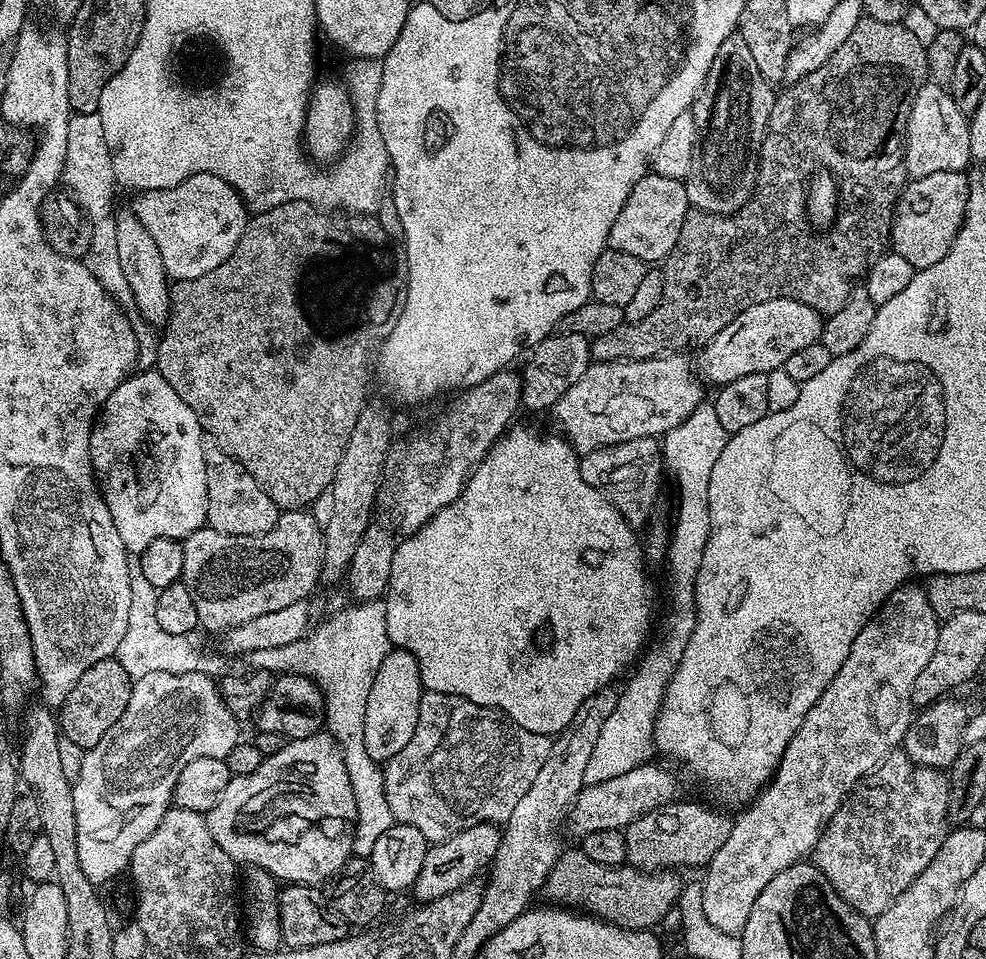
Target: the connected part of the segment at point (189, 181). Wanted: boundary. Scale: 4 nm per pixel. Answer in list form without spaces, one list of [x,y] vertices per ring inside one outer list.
[[[205,172],[186,178],[178,186],[139,193],[135,199],[131,211],[154,234],[162,266],[173,281],[202,278],[214,266],[222,266],[238,246],[250,219],[244,199],[222,178]]]

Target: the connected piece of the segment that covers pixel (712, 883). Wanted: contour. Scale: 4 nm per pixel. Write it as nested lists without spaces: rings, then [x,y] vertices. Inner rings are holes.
[[[909,582],[900,585],[888,595],[886,602],[876,612],[869,624],[862,630],[862,634],[858,634],[858,638],[854,638],[854,646],[850,646],[850,654],[846,658],[846,662],[842,662],[842,670],[838,670],[838,674],[830,682],[830,686],[826,688],[815,706],[810,710],[810,714],[806,714],[806,718],[802,722],[802,726],[794,734],[794,738],[790,738],[790,746],[786,746],[786,750],[780,759],[780,765],[776,767],[776,773],[773,774],[771,780],[760,795],[751,801],[743,809],[744,812],[739,817],[733,819],[732,829],[730,830],[730,838],[726,838],[726,843],[722,845],[722,850],[718,850],[718,854],[714,854],[714,858],[706,865],[708,872],[702,879],[702,910],[705,917],[709,919],[713,927],[718,932],[729,932],[739,934],[744,931],[746,926],[746,918],[750,918],[750,910],[754,906],[754,898],[758,898],[758,894],[762,894],[762,890],[766,890],[766,885],[770,883],[770,878],[774,878],[778,874],[782,874],[782,870],[786,870],[792,864],[799,864],[805,859],[804,856],[813,851],[820,835],[824,833],[824,828],[832,821],[834,814],[839,810],[840,805],[847,801],[850,793],[863,781],[865,776],[869,776],[887,756],[897,751],[904,743],[904,736],[908,732],[908,727],[912,724],[914,715],[914,705],[912,702],[912,691],[914,690],[914,682],[918,682],[918,674],[922,674],[926,662],[930,662],[930,657],[934,655],[934,646],[938,646],[938,634],[940,633],[940,625],[942,621],[940,617],[934,614],[934,606],[930,606],[930,598],[927,591],[923,587],[920,588],[916,582]]]

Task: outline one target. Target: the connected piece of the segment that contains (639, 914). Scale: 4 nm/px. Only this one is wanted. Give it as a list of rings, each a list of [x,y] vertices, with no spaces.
[[[582,850],[576,852],[561,851],[560,860],[550,870],[550,874],[544,882],[542,896],[552,906],[563,906],[569,910],[579,910],[584,914],[591,914],[598,920],[605,920],[607,924],[613,924],[619,928],[629,928],[635,932],[655,929],[655,924],[660,924],[668,916],[668,911],[675,909],[679,902],[682,881],[681,873],[676,870],[662,872],[643,872],[641,868],[631,866],[602,866],[602,862],[593,862],[586,858]]]

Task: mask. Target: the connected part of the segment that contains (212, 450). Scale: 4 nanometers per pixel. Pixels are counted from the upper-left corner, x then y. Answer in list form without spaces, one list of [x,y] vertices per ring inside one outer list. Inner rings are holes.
[[[205,435],[202,450],[206,462],[207,527],[235,536],[257,536],[269,532],[274,522],[278,522],[281,509],[274,502],[270,502],[270,498],[266,498],[266,490],[262,490],[262,486],[258,486],[258,482],[250,478],[243,466],[230,458],[230,454],[222,450],[222,446],[218,446],[213,436]]]

